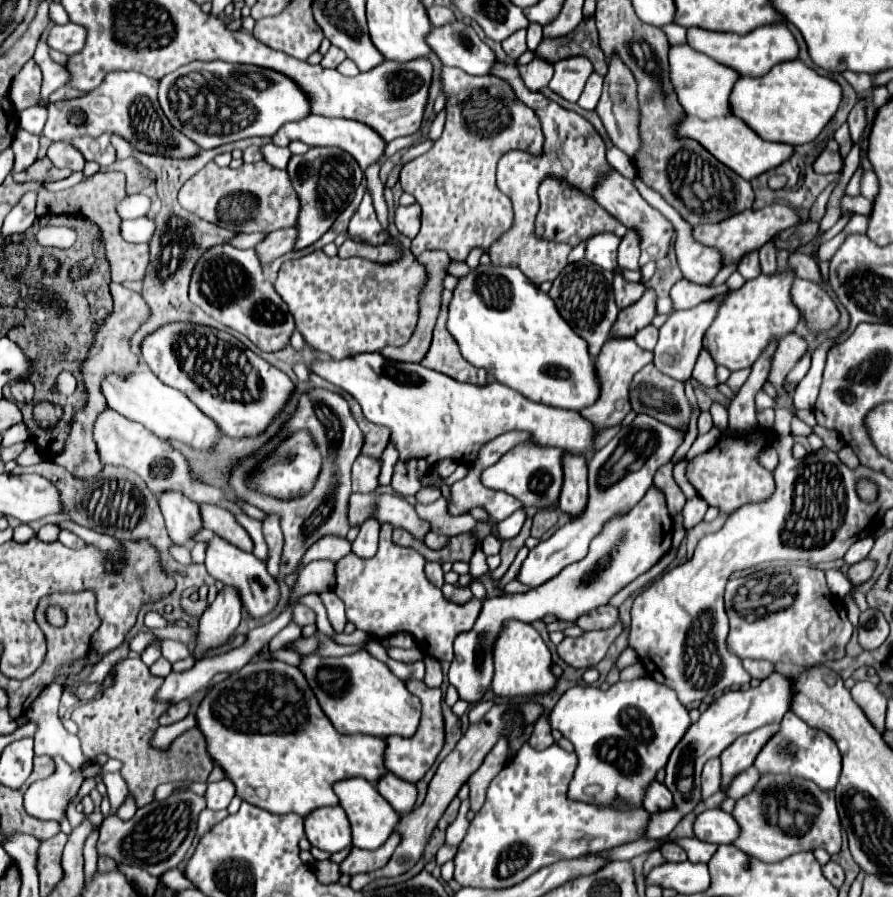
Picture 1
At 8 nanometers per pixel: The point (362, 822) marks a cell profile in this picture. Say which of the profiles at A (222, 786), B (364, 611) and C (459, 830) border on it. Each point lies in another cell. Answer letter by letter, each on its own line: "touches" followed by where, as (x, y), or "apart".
A: apart
B: apart
C: apart

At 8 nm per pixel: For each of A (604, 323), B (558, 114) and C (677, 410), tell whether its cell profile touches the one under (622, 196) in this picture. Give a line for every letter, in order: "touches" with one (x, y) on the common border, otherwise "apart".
A: apart
B: touches (599, 182)
C: apart

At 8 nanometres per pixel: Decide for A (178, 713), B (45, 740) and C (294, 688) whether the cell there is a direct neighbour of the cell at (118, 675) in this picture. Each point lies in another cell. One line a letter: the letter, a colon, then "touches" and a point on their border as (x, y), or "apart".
A: touches (160, 715)
B: touches (86, 756)
C: touches (205, 744)

